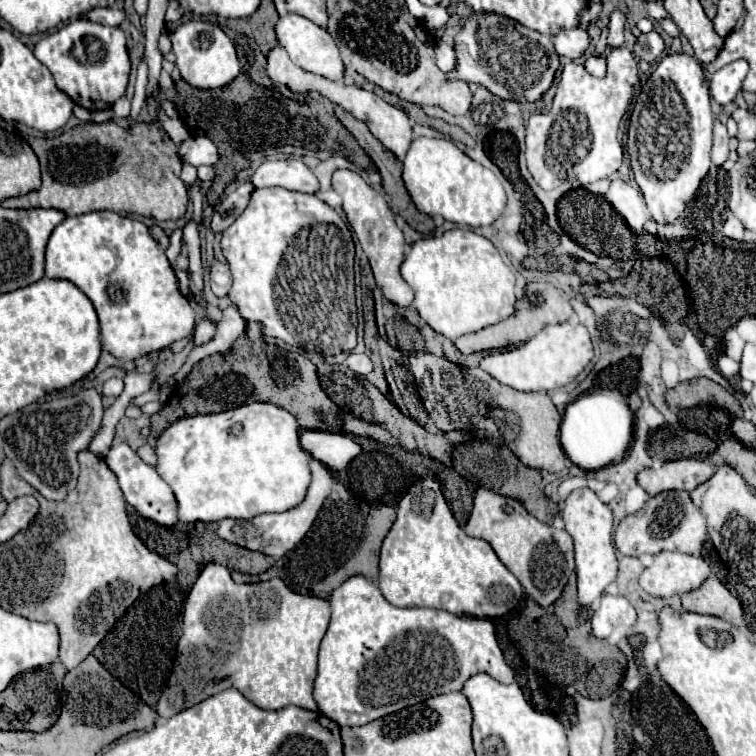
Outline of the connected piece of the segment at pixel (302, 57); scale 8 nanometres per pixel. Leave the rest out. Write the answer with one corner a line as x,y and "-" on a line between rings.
287,14
283,18
279,18
277,22
277,42
279,46
283,46
289,54
289,58
303,70
325,76
329,80
343,80
343,62
339,56
339,50
335,46
335,42
331,40
329,32
319,28
317,24
313,24
311,20
299,16
299,14

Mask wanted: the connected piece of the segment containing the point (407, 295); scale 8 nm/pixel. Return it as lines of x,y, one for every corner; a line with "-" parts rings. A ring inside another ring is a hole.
337,170
333,174
333,188
343,198
343,210
347,214
347,220
349,220
351,228
355,230
363,252
369,258
377,286
381,288
383,296
397,306
403,306
403,308
411,306
413,290
407,286
407,282
399,274
399,266
406,254
406,243
402,230
395,224
395,216
391,212
391,208
381,198
381,194
375,192
357,172

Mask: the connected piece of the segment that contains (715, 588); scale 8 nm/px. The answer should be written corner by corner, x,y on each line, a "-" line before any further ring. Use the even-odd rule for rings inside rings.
709,576
701,588
681,596
685,612
699,612
723,618
735,626
743,624
743,610
739,600
715,578

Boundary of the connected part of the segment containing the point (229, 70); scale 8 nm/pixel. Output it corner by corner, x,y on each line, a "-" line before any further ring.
199,20
185,22
171,34
171,42
173,42
175,64
177,64
179,72
181,72
181,78
187,84
191,84
193,88
199,88
199,90
223,88
229,82
233,82
237,78
237,74
241,72
233,42
215,24
199,22

